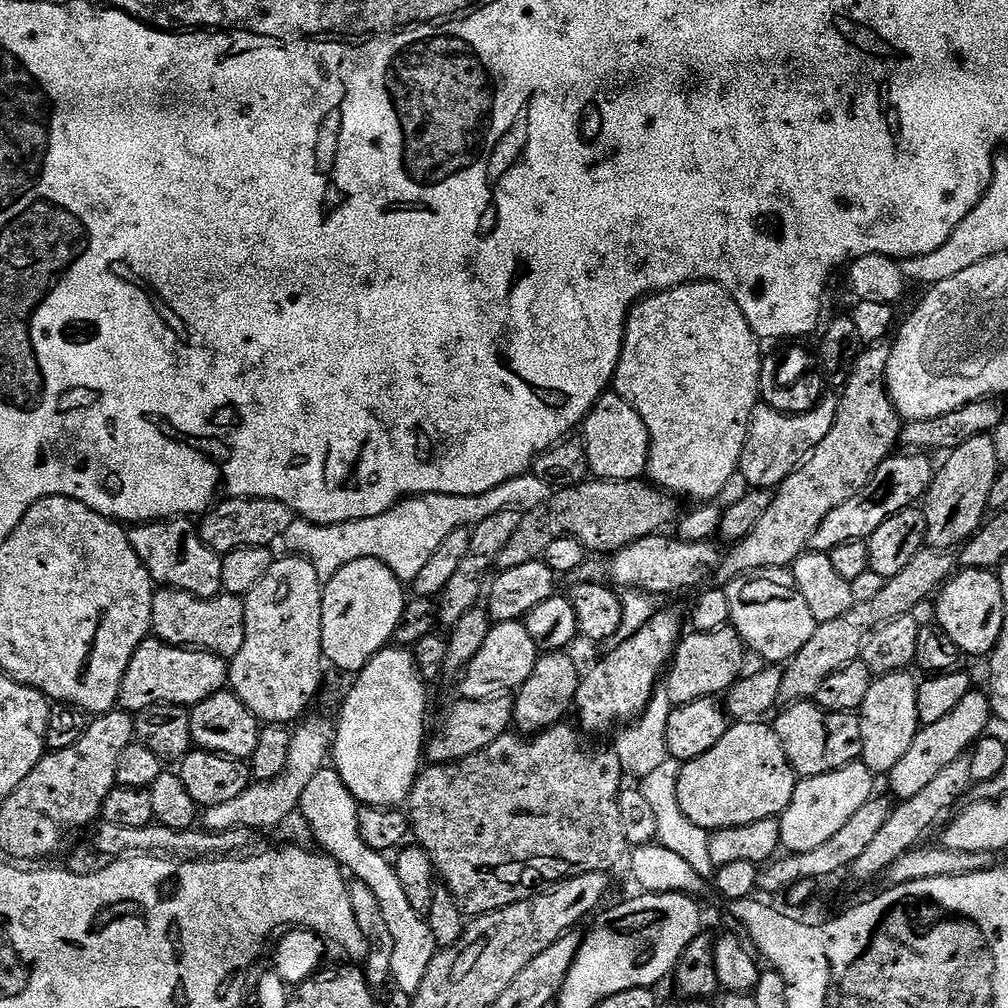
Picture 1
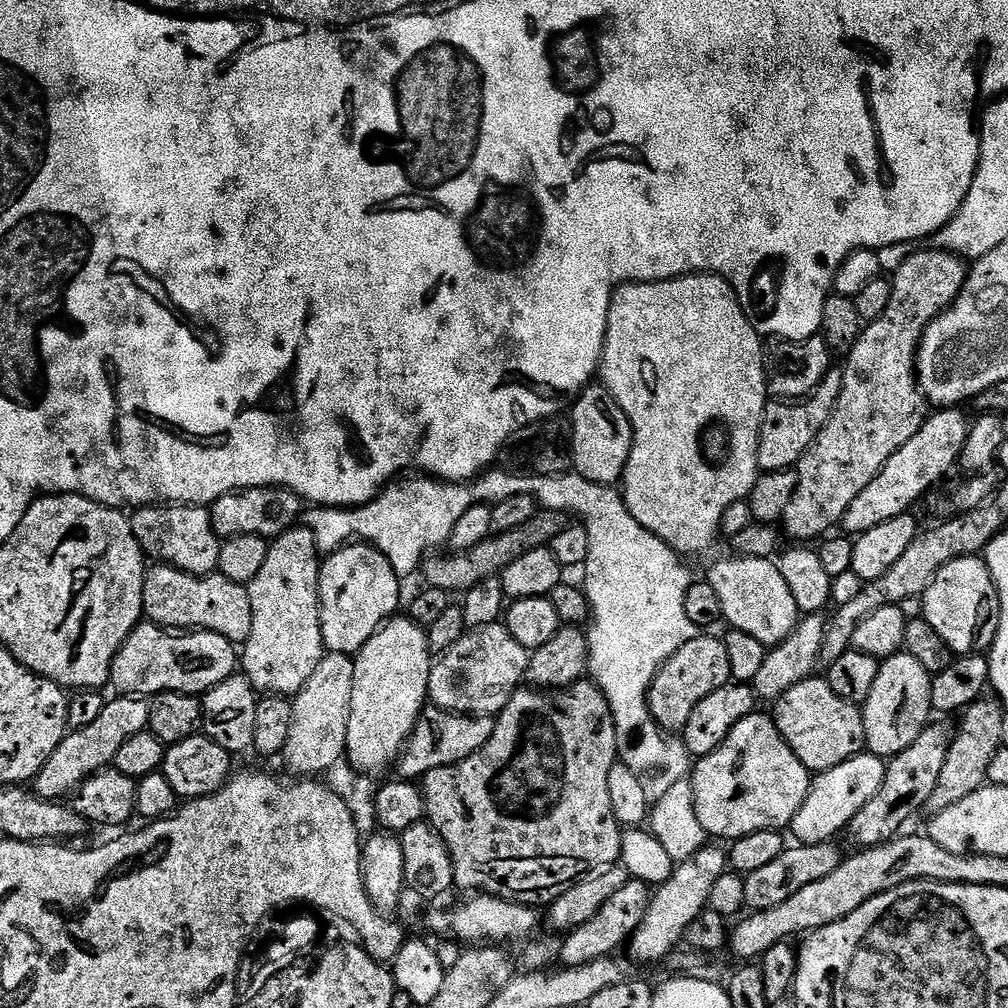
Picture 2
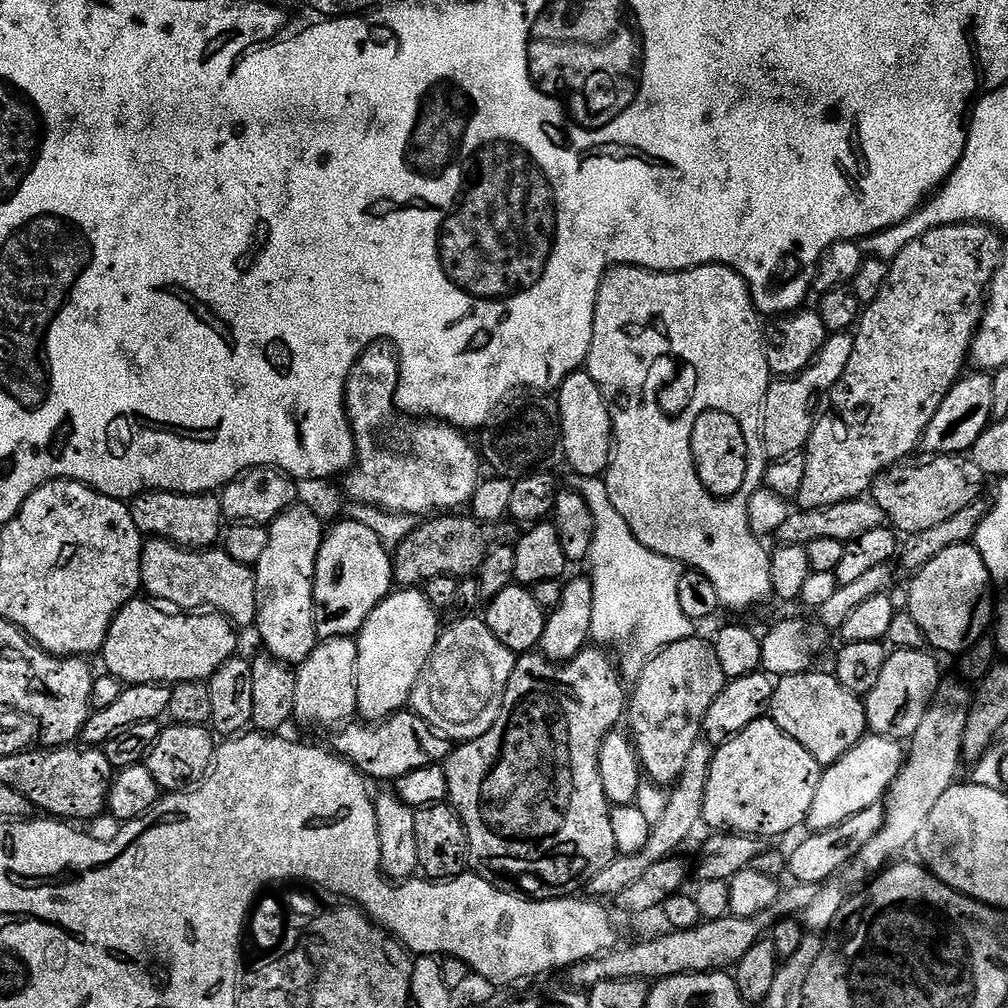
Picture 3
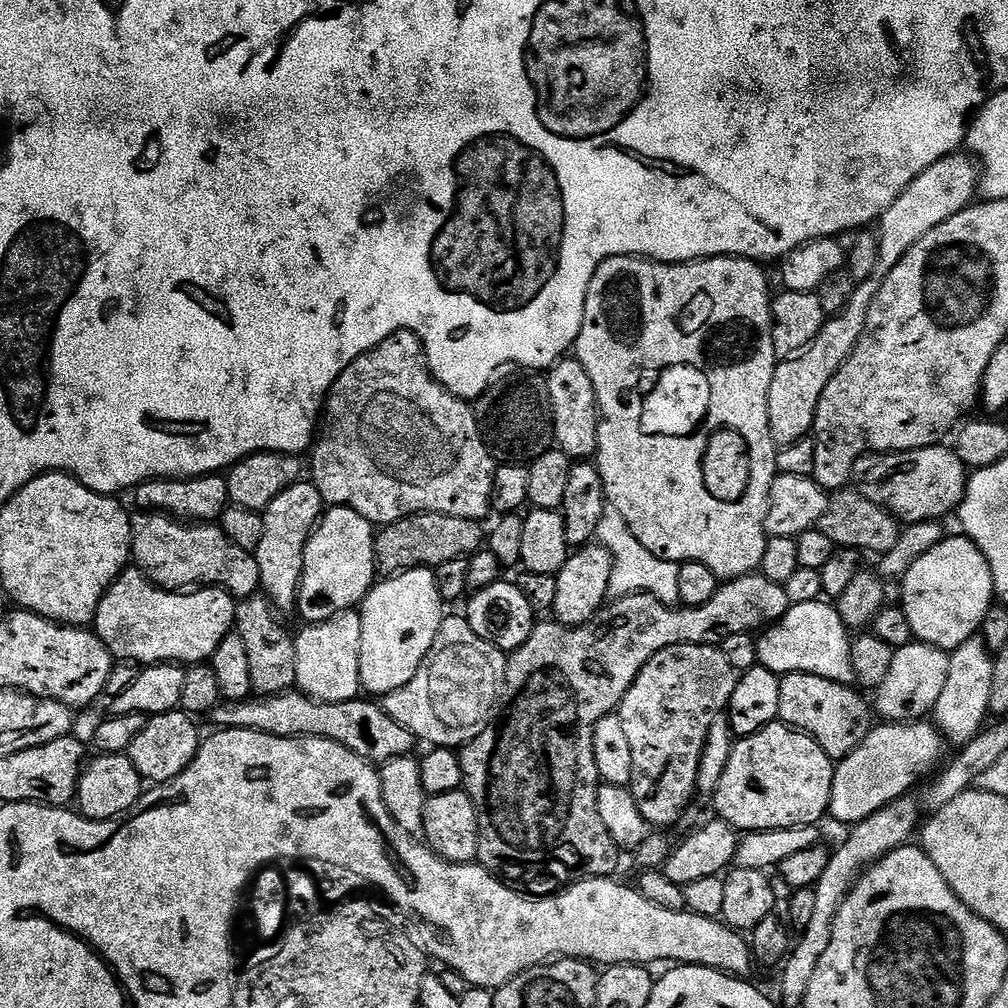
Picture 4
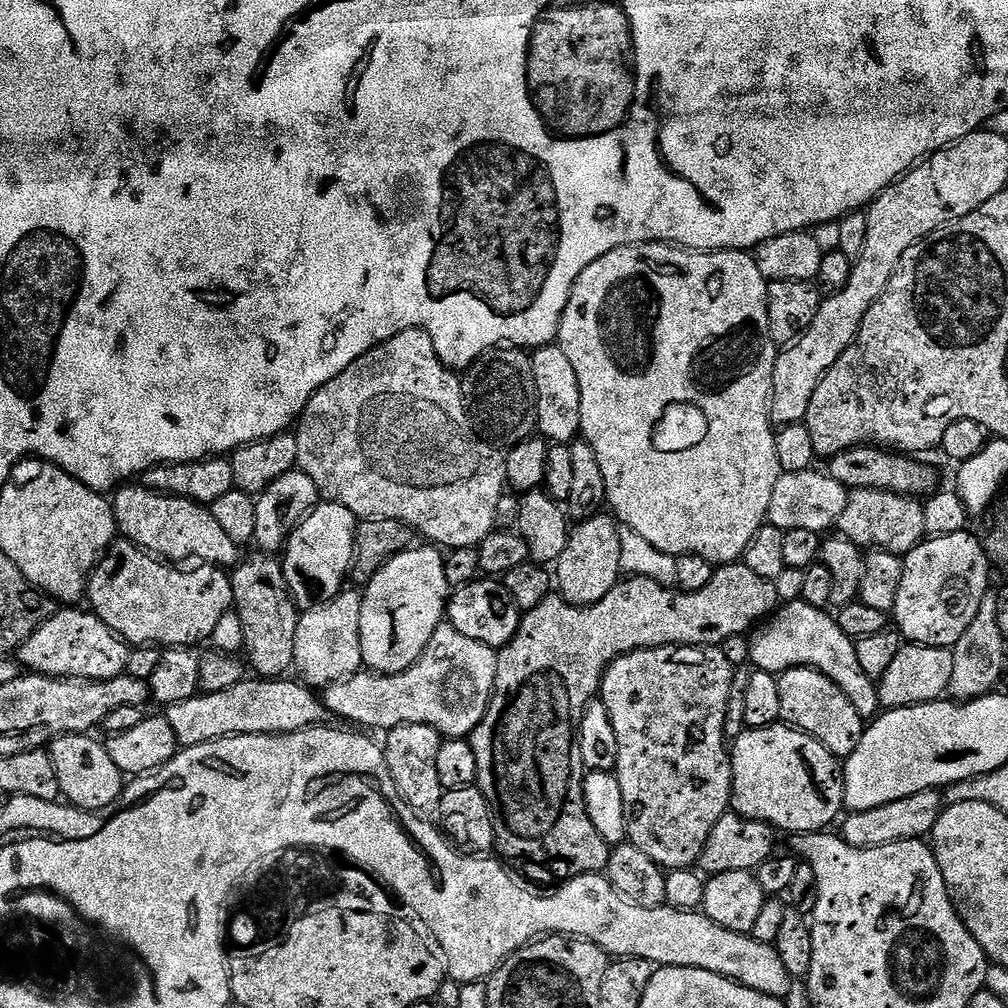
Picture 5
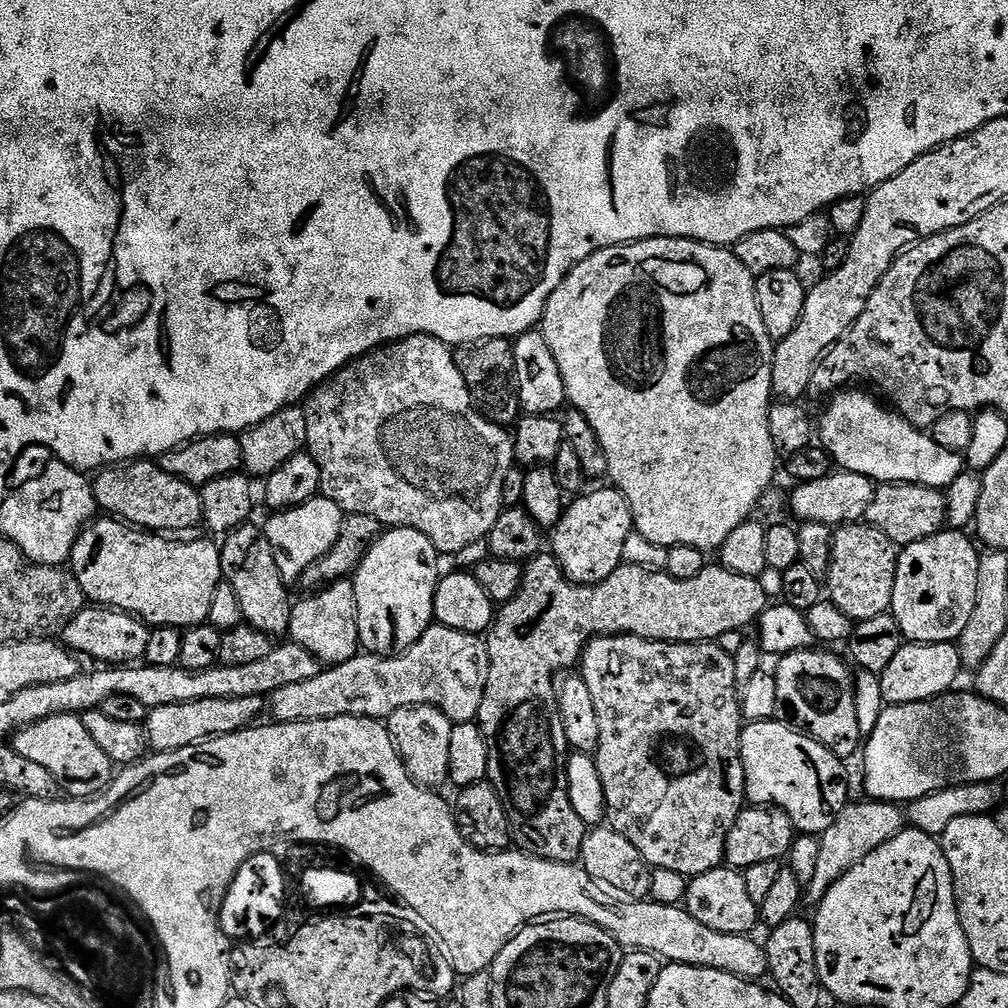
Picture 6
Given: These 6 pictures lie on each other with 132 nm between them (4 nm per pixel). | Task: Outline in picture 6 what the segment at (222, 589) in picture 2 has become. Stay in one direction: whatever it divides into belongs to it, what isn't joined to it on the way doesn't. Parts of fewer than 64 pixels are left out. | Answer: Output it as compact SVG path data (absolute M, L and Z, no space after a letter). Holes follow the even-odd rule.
M148 458L97 471L92 493L101 513L157 534L188 534L191 528L199 529L204 519L200 489L166 474L159 463Z

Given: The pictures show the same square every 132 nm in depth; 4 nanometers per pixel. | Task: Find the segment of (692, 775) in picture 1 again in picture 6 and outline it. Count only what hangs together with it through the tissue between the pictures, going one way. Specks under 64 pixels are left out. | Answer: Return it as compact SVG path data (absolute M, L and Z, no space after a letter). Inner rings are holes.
M773 718L745 723L740 734L740 757L744 763L745 797L756 806L781 808L792 819L797 833L819 834L830 830L834 818L850 803L848 780L844 777L845 761L787 722Z

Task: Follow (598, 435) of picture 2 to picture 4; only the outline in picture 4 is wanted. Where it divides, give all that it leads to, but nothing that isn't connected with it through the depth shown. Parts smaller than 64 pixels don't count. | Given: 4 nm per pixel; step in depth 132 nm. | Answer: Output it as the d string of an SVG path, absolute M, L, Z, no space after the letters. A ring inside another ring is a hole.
M565 358L553 364L547 369L548 401L552 407L552 425L556 435L555 447L565 452L574 462L588 462L595 457L598 446L598 422L600 413L596 410L596 395L594 394L594 382L590 382L590 374L586 374L586 366L575 358Z

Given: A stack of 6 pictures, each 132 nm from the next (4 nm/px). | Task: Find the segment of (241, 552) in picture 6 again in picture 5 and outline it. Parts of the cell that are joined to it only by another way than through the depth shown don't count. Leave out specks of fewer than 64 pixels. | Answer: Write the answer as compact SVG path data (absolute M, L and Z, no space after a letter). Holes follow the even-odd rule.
M268 554L255 555L249 560L248 557L241 559L231 569L234 610L242 618L244 652L251 671L253 668L256 671L253 673L260 678L280 678L291 673L296 663L294 634L298 634L301 613L288 591L283 563Z

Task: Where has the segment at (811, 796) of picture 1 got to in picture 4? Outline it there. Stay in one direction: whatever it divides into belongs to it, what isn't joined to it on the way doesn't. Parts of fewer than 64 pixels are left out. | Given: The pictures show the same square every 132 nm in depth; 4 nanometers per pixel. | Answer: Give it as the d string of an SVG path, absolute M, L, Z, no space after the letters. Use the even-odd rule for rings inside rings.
M884 722L873 727L862 746L836 764L834 786L828 803L831 819L841 820L844 826L851 826L870 818L870 814L893 804L901 796L909 795L913 791L911 788L923 776L931 777L941 767L940 755L944 748L944 737L928 722Z

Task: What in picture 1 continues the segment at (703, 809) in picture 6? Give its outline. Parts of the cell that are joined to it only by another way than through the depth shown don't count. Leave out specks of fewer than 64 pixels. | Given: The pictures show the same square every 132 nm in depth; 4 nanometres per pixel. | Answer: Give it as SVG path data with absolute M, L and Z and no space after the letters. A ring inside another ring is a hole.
M729 626L713 632L692 632L676 646L672 663L667 665L662 684L673 706L689 704L698 698L719 697L742 676L742 658L746 651L744 639Z

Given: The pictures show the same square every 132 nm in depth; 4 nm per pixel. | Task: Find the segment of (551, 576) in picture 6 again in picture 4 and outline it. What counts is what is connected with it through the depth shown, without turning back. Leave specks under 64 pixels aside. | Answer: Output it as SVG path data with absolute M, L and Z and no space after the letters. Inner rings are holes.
M753 574L721 583L720 588L714 594L714 598L710 598L710 602L706 602L702 606L686 608L663 604L661 600L654 598L648 592L635 592L629 596L615 597L611 602L605 603L594 619L577 628L567 628L565 624L555 622L537 623L530 634L530 638L526 638L526 642L522 642L522 646L508 656L504 690L494 717L495 722L489 724L486 730L482 730L482 734L478 734L478 738L474 738L470 743L463 745L458 752L462 774L464 775L463 791L467 792L478 810L479 863L493 874L503 874L508 877L528 876L531 872L537 872L540 876L549 876L552 880L561 880L561 885L564 886L575 884L577 880L611 877L615 873L612 871L620 864L622 852L621 849L617 848L614 838L610 838L610 834L606 834L606 826L602 823L602 814L598 814L598 790L602 781L598 774L598 766L594 766L594 726L598 726L598 722L602 718L613 715L619 709L626 690L630 690L634 678L642 670L642 666L646 666L646 662L650 662L650 658L654 658L654 654L658 654L675 644L715 644L720 646L731 635L752 634L756 632L755 628L760 630L765 626L771 626L780 620L792 605L792 598L787 592L788 590L783 585L770 582L763 574Z

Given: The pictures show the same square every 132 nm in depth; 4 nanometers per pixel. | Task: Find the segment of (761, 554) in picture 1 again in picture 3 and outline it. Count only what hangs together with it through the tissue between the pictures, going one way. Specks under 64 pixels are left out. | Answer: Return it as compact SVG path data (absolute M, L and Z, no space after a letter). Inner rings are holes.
M951 224L938 230L930 230L930 234L922 234L922 238L910 242L902 254L898 254L896 260L891 261L886 278L886 286L882 286L882 294L878 294L875 302L867 305L861 311L859 321L854 329L856 341L854 342L854 354L850 357L850 363L846 366L846 374L838 378L838 382L827 393L828 409L823 409L822 415L817 419L812 436L808 439L808 446L803 453L806 462L806 478L802 478L802 490L798 497L800 508L825 508L834 506L838 502L861 499L871 489L877 476L893 465L899 465L907 461L908 455L915 448L921 447L924 439L924 431L930 426L934 414L938 414L938 406L950 394L950 390L961 379L965 371L964 360L969 359L972 350L972 340L976 337L976 330L980 326L980 320L984 316L988 289L992 287L992 278L1000 266L1002 253L1000 253L1000 240L997 229L990 228L986 224Z

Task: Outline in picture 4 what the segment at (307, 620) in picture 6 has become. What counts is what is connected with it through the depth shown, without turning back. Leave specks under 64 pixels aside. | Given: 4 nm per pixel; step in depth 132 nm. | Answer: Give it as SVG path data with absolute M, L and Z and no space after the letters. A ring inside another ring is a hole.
M359 611L342 612L317 624L309 624L301 627L301 632L295 633L296 661L296 688L309 696L311 700L321 700L324 704L334 702L346 702L357 699L361 695L360 687L360 655L362 654L362 622Z

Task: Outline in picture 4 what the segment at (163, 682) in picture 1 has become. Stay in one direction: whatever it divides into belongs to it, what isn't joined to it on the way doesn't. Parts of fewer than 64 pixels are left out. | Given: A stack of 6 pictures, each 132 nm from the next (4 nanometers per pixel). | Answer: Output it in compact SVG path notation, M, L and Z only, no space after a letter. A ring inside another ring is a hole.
M132 566L106 590L96 611L94 631L116 660L133 660L141 666L203 664L211 661L218 646L233 631L236 606L234 597L221 588L157 588Z

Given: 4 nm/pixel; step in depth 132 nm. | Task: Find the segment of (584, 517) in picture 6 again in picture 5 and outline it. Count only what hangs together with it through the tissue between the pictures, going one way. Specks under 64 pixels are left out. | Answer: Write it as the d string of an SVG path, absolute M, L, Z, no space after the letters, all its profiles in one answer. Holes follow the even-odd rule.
M601 514L581 520L568 533L566 550L554 565L554 584L559 595L567 604L590 606L594 602L602 602L610 590L622 579L620 563L622 562L622 538L615 515Z

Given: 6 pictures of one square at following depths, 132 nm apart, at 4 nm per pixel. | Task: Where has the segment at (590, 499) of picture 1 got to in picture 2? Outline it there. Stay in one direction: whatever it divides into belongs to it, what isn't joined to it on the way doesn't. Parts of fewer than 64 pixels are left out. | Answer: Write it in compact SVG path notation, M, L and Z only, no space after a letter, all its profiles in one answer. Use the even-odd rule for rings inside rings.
M537 510L530 522L522 522L510 530L487 536L482 542L478 542L478 546L464 552L452 552L448 556L429 555L422 565L423 583L449 594L469 592L474 586L478 586L478 582L503 572L506 566L510 566L510 562L523 558L530 550L549 547L565 526L565 513Z

